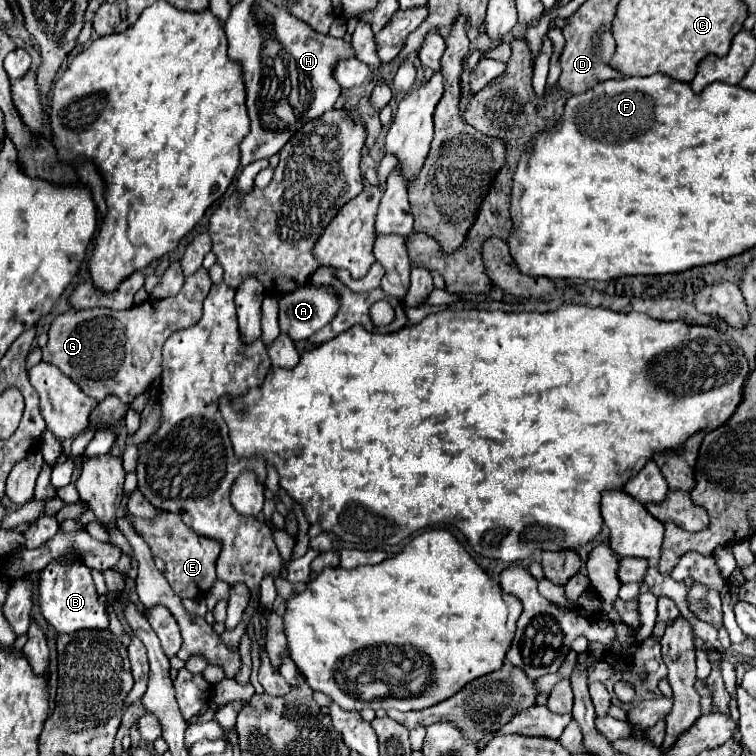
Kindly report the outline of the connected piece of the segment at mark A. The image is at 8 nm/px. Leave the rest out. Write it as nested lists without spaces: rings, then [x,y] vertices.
[[[302,286],[284,296],[278,296],[278,324],[280,332],[288,334],[294,342],[310,338],[324,328],[338,310],[336,292],[326,288]]]

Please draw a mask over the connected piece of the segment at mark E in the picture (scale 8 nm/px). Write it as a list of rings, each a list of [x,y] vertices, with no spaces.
[[[160,512],[152,520],[136,518],[132,514],[126,514],[124,518],[130,520],[134,530],[150,546],[152,556],[164,560],[164,564],[166,564],[164,578],[168,580],[168,584],[180,598],[202,598],[212,588],[212,584],[216,580],[216,560],[222,550],[222,544],[218,540],[214,542],[212,538],[196,534],[172,512]]]

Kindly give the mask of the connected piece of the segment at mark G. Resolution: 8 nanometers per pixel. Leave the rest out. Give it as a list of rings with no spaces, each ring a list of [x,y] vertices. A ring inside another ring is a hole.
[[[206,268],[196,270],[186,278],[182,290],[164,300],[146,302],[132,306],[128,310],[108,310],[108,308],[90,308],[90,310],[68,310],[54,318],[48,330],[48,346],[42,350],[44,362],[56,366],[66,374],[86,396],[104,400],[110,394],[116,394],[124,404],[130,404],[138,394],[142,394],[156,378],[160,378],[162,346],[170,334],[182,328],[190,328],[200,320],[202,302],[210,292],[210,276]],[[140,342],[146,344],[148,356],[140,354],[136,348]]]

